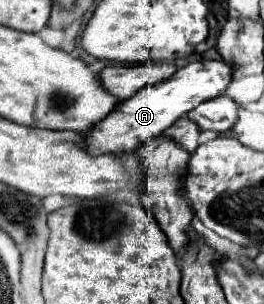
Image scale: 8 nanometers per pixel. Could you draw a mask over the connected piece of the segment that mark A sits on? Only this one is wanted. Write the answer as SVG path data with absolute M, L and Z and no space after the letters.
M194 61L188 63L186 67L178 69L170 79L156 83L154 87L144 87L142 91L138 91L138 95L120 101L116 105L116 109L102 119L102 123L94 125L86 135L90 135L90 147L94 147L94 151L124 151L124 153L134 153L141 144L141 141L148 141L156 135L160 135L162 131L166 131L166 127L170 127L174 121L178 121L182 115L186 115L188 111L196 109L200 103L210 101L218 95L222 95L230 81L234 77L234 67L230 67L230 63L226 61Z

